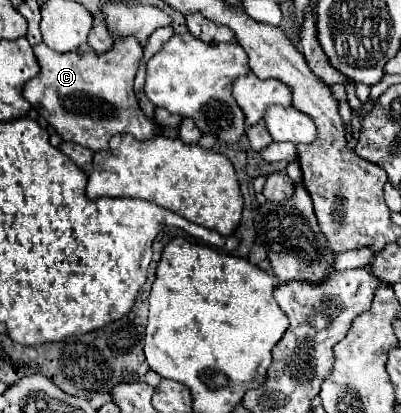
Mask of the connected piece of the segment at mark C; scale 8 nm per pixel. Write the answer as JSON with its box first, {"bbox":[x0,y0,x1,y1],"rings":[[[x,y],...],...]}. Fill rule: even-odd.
{"bbox":[22,36,156,152],"rings":[[[134,36],[114,40],[110,52],[104,54],[94,52],[86,44],[78,46],[74,52],[60,54],[44,42],[34,46],[34,54],[40,64],[40,72],[24,84],[22,96],[48,120],[48,124],[52,124],[62,140],[70,140],[98,152],[108,148],[108,140],[114,134],[128,132],[138,140],[156,136],[154,124],[144,116],[134,96],[134,76],[144,56],[144,46],[138,44]]]}

